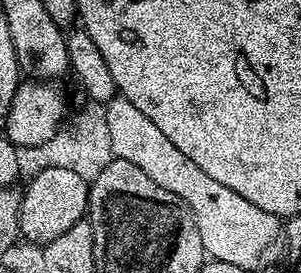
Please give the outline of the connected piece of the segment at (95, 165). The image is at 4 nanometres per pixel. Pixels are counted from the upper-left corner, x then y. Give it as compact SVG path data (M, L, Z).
M87 102L84 105L75 115L70 128L60 129L52 138L40 145L19 148L17 163L23 176L32 177L48 168L71 170L87 182L100 175L101 170L113 159L106 114L101 104Z

